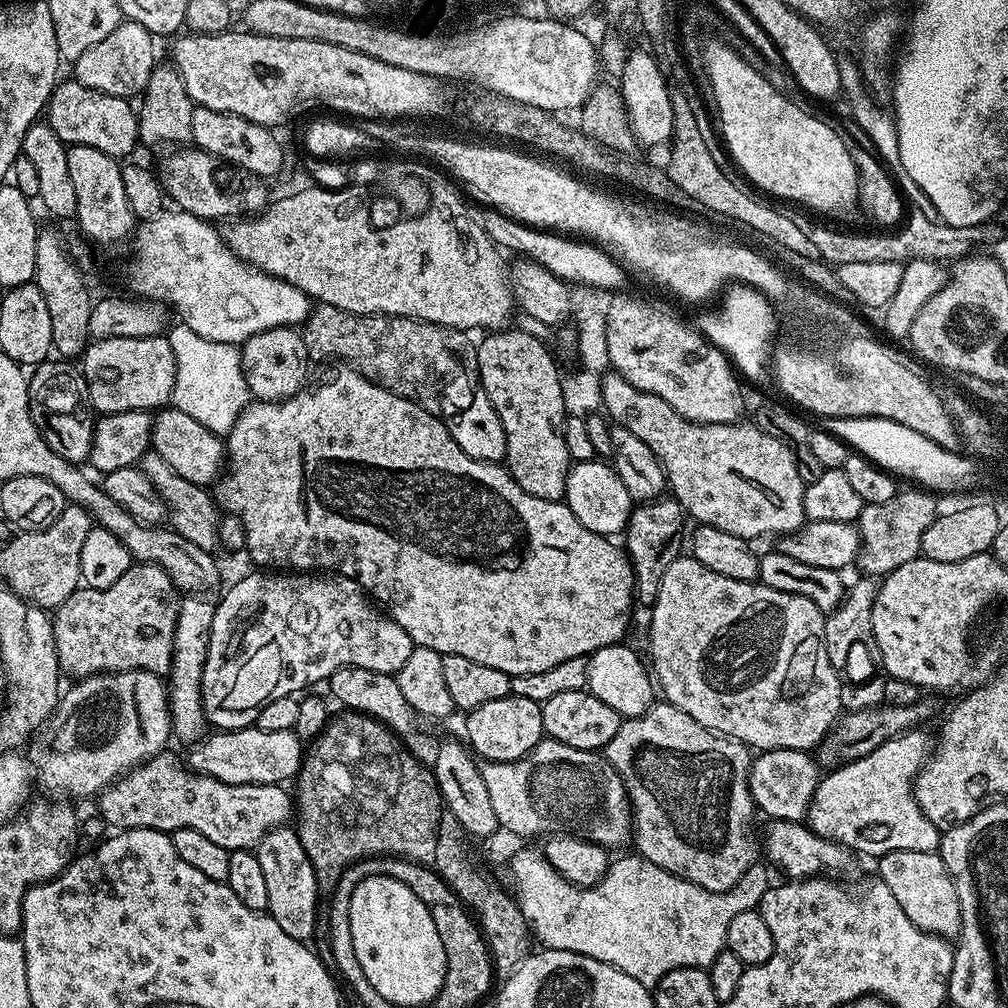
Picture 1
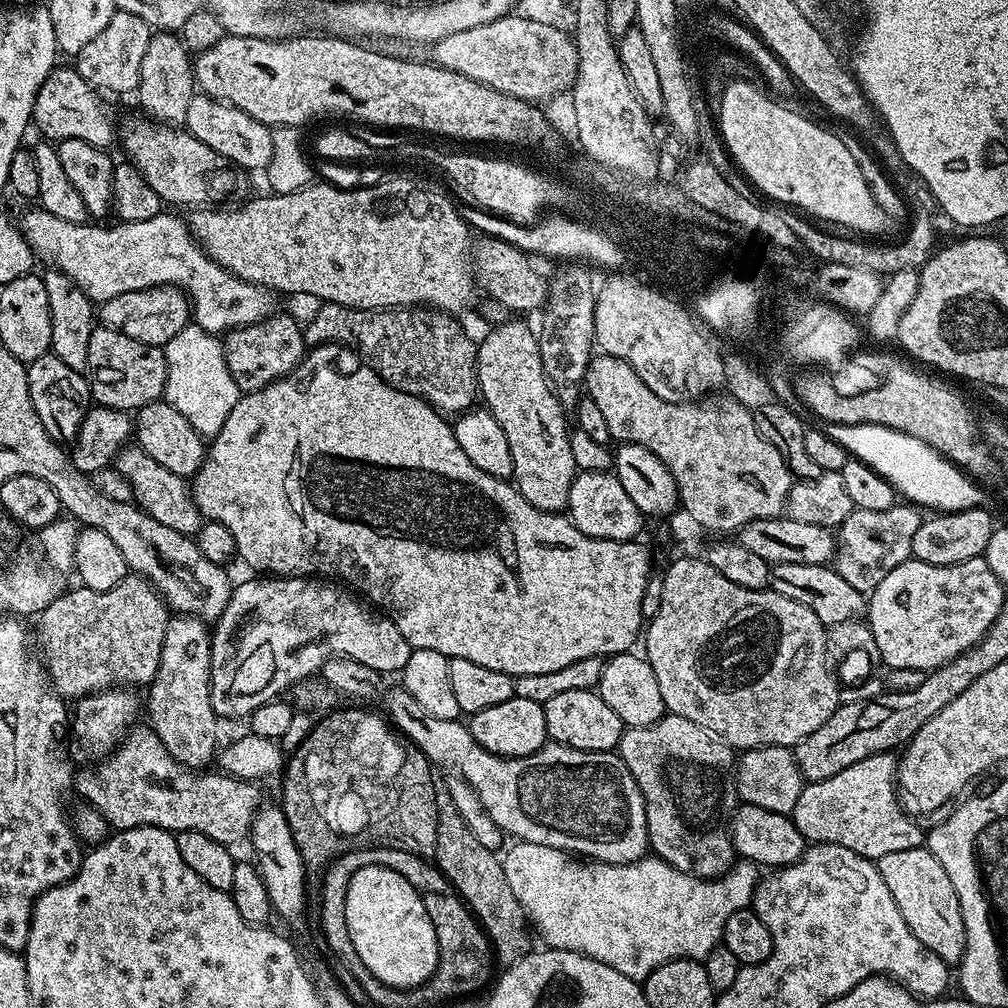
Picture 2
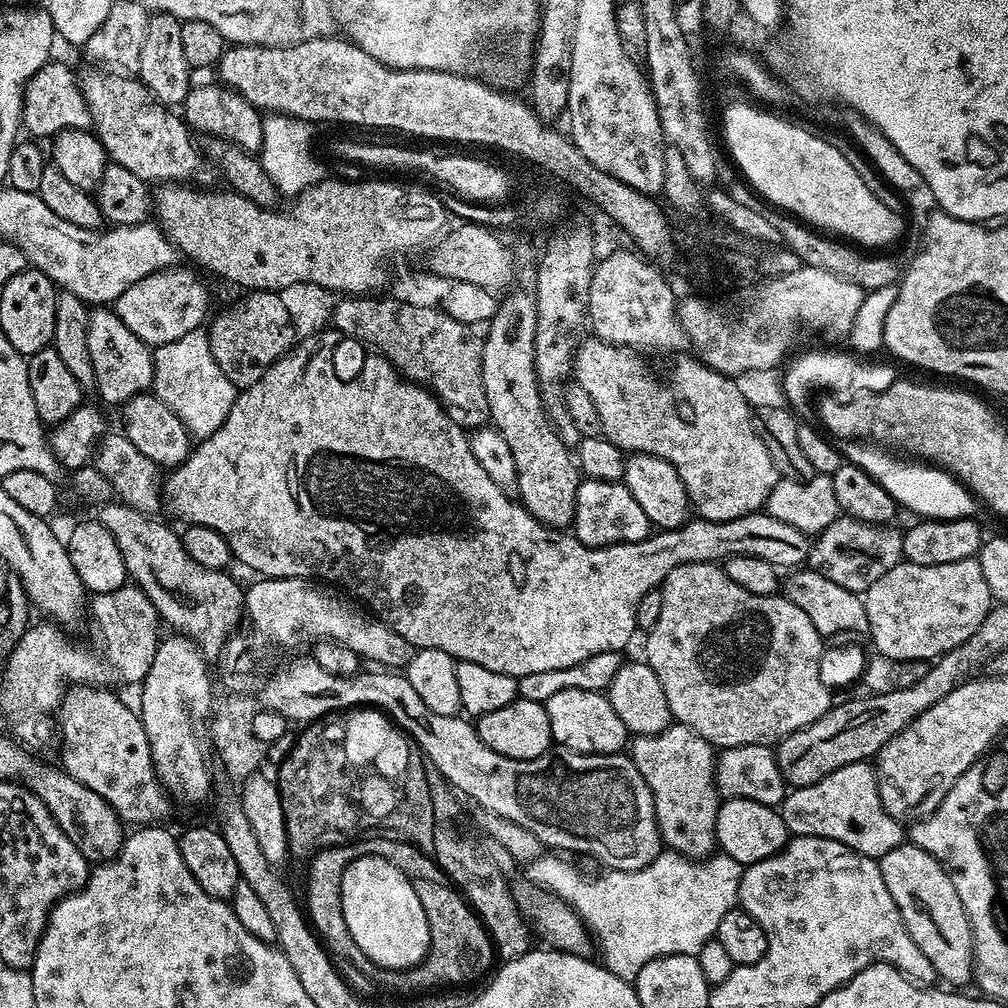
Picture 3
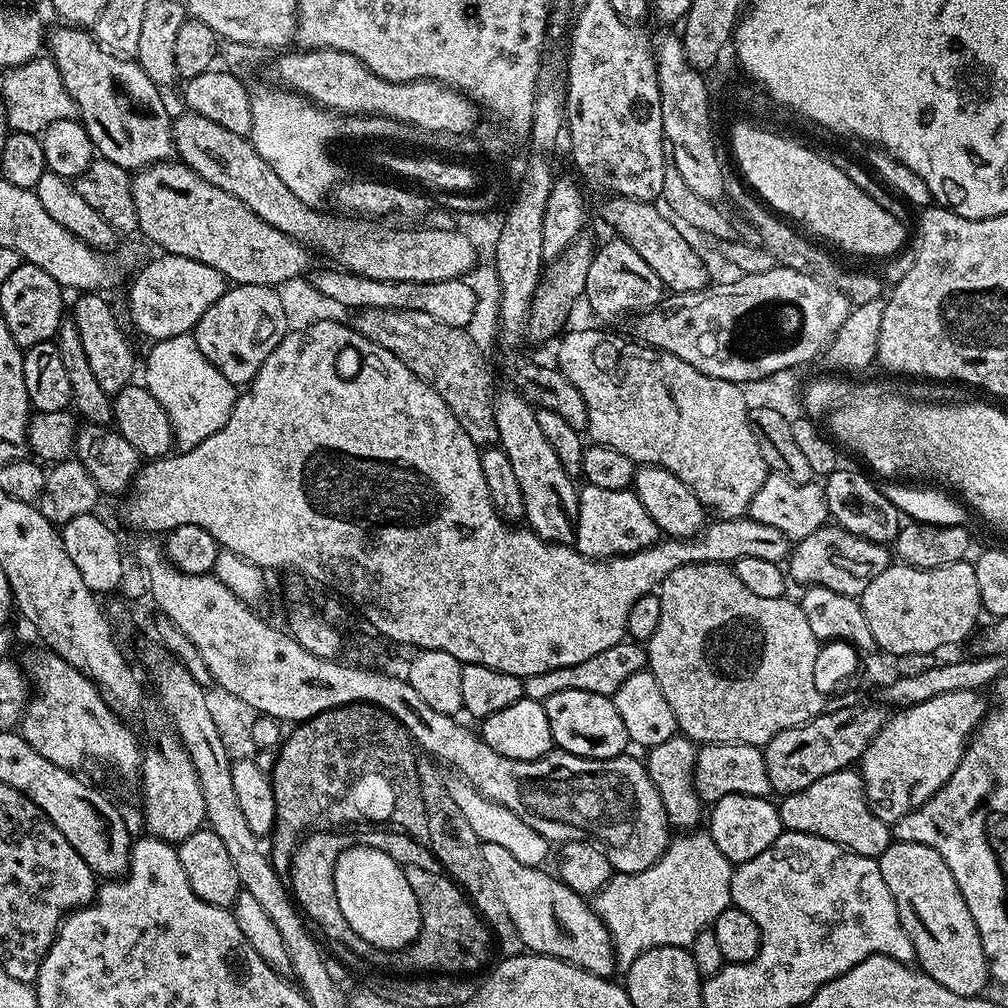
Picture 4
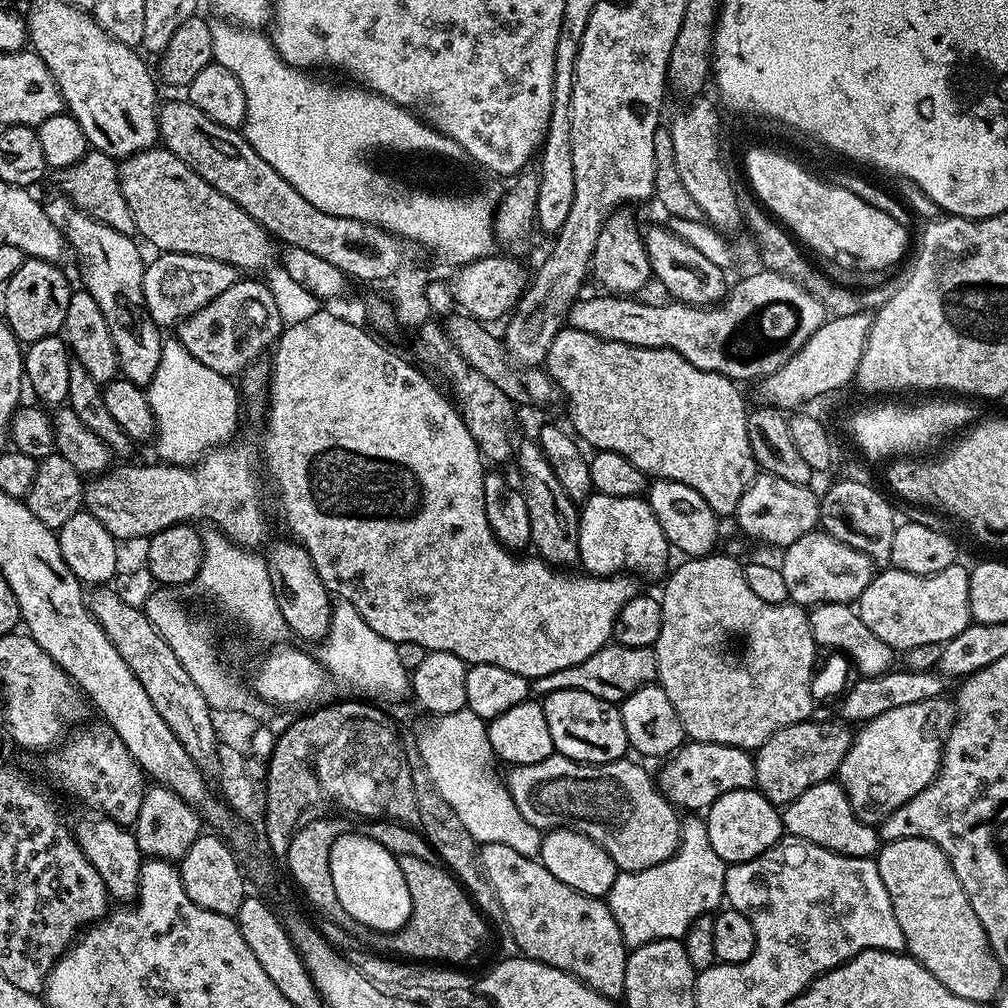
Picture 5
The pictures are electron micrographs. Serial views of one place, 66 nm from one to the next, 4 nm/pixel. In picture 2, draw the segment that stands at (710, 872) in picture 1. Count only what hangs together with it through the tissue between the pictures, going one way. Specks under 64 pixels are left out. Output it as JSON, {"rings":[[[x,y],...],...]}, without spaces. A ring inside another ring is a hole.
{"rings":[[[665,714],[657,724],[625,727],[624,733],[620,735],[618,755],[626,762],[630,774],[634,774],[634,782],[638,782],[638,790],[642,790],[642,798],[646,802],[649,849],[670,866],[703,880],[714,880],[728,871],[734,863],[730,810],[738,804],[733,776],[733,749],[720,737],[690,722],[690,718]]]}

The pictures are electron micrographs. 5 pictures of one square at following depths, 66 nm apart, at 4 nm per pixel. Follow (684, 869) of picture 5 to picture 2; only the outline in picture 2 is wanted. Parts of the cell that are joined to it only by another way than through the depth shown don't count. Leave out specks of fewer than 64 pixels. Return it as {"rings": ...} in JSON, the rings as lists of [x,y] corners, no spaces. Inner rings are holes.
{"rings":[[[525,840],[513,845],[502,856],[506,882],[508,888],[514,890],[514,898],[523,906],[531,927],[540,931],[545,945],[594,958],[637,982],[645,981],[656,967],[671,960],[703,961],[710,950],[723,941],[730,914],[738,914],[738,910],[751,905],[752,895],[762,879],[761,865],[743,858],[737,859],[716,879],[703,880],[670,866],[655,854],[629,864],[602,864],[581,862],[554,846],[531,844]]]}

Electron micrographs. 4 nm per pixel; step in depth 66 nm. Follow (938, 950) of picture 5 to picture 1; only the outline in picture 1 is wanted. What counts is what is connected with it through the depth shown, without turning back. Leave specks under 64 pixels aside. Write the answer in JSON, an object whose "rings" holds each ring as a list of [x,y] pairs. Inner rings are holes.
{"rings":[[[894,850],[879,857],[879,883],[890,886],[898,906],[906,913],[906,918],[914,922],[924,932],[932,932],[952,942],[960,935],[960,907],[954,882],[942,862],[939,851]]]}

